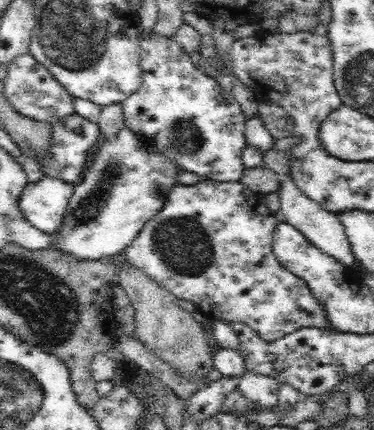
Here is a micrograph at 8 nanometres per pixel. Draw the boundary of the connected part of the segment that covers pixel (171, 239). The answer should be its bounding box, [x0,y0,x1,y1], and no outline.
[123,179,330,342]

